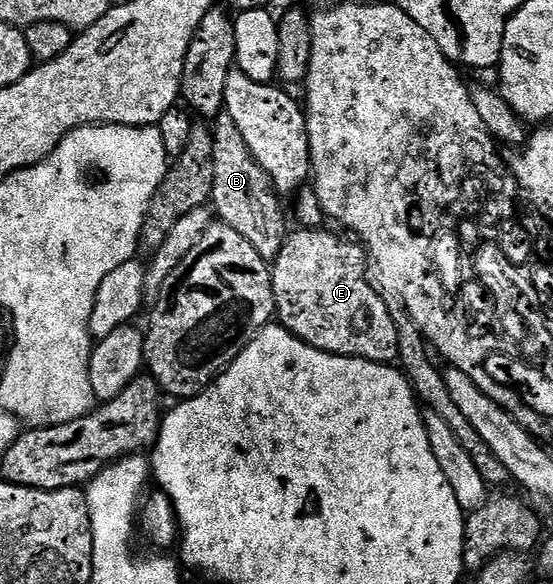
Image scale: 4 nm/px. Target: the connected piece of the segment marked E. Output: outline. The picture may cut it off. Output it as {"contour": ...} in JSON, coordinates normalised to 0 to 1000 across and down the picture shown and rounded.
{"contour":[[[542,390],[537,396],[537,401],[523,399],[515,406],[503,438],[490,443],[488,449],[492,507],[499,522],[497,543],[503,546],[505,557],[517,560],[532,577],[544,579],[553,589],[561,589],[591,606],[609,606],[620,613],[653,613],[664,620],[714,622],[720,615],[720,562],[705,541],[700,515],[691,509],[687,497],[662,474],[662,433],[658,421],[646,418],[642,413],[637,413],[638,416],[620,414],[618,409],[606,408],[600,401],[591,401],[591,392],[586,390]]]}

